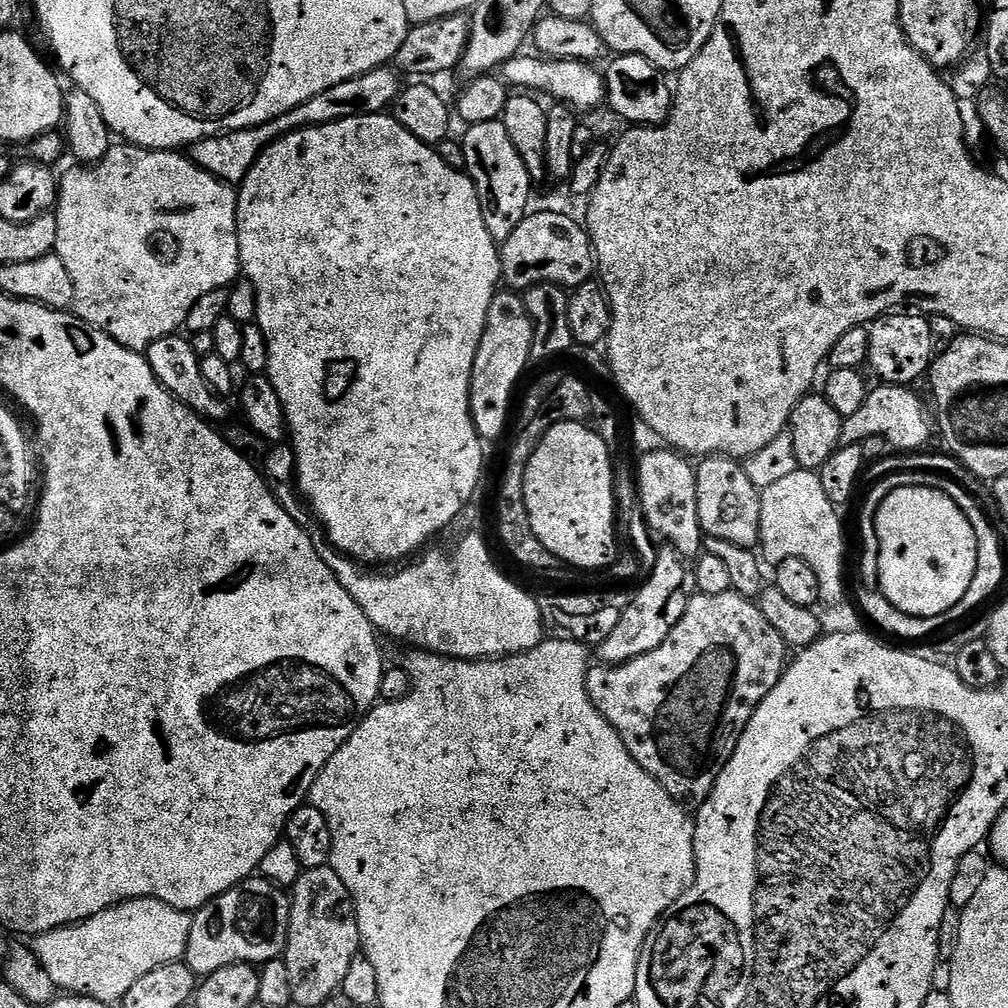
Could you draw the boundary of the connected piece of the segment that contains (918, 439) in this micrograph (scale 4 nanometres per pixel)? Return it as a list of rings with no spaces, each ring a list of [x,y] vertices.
[[[876,386],[871,389],[862,402],[859,410],[843,417],[844,425],[840,435],[841,445],[855,444],[860,446],[866,440],[882,440],[893,449],[904,454],[912,454],[928,440],[928,435],[934,432],[934,428],[928,425],[930,412],[924,409],[924,404],[912,393],[913,389],[908,386]]]

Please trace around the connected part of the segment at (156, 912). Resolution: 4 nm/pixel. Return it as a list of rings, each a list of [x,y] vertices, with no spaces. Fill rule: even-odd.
[[[126,900],[81,924],[42,933],[35,937],[34,951],[61,993],[89,996],[112,1006],[115,1000],[123,1001],[126,990],[150,970],[183,961],[192,917],[193,913],[166,906],[166,902]]]

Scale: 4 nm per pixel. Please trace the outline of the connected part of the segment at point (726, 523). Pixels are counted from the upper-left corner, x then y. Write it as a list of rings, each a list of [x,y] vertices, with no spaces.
[[[709,456],[699,461],[696,468],[698,486],[698,518],[705,537],[734,542],[743,548],[752,548],[760,539],[760,494],[754,481],[748,477],[741,461],[727,456]]]

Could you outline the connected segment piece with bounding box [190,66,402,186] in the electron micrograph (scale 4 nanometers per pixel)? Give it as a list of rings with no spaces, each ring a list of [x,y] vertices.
[[[392,66],[375,68],[361,76],[350,78],[338,86],[330,86],[330,90],[322,90],[310,102],[302,102],[294,110],[274,118],[257,128],[224,132],[220,136],[211,136],[191,145],[190,159],[202,170],[206,170],[214,178],[224,184],[239,186],[244,183],[246,174],[254,166],[254,162],[265,152],[274,141],[282,139],[286,134],[297,132],[299,128],[317,128],[342,118],[355,116],[378,116],[387,113],[395,104],[402,91],[402,83],[396,77]]]

